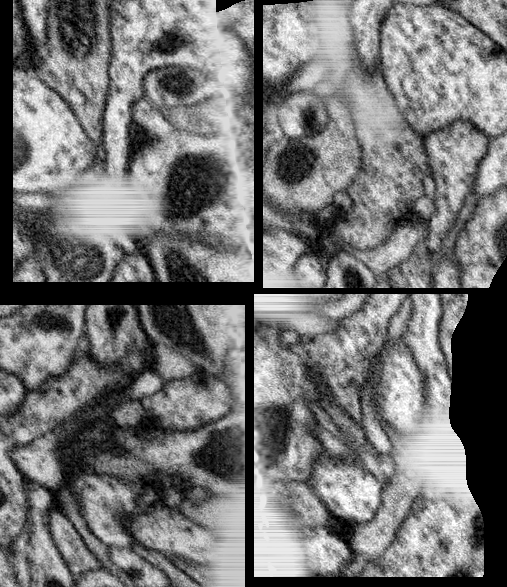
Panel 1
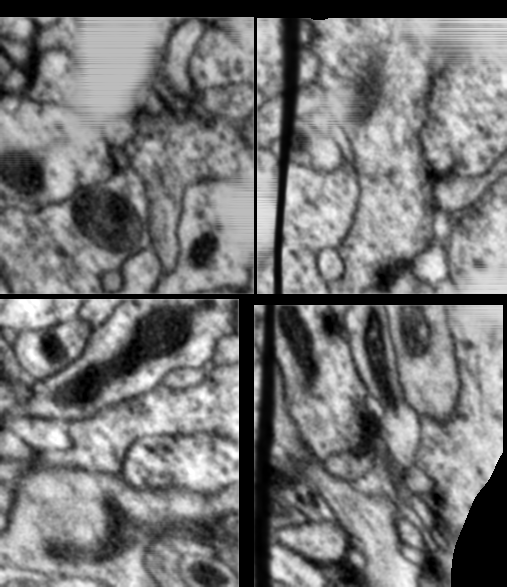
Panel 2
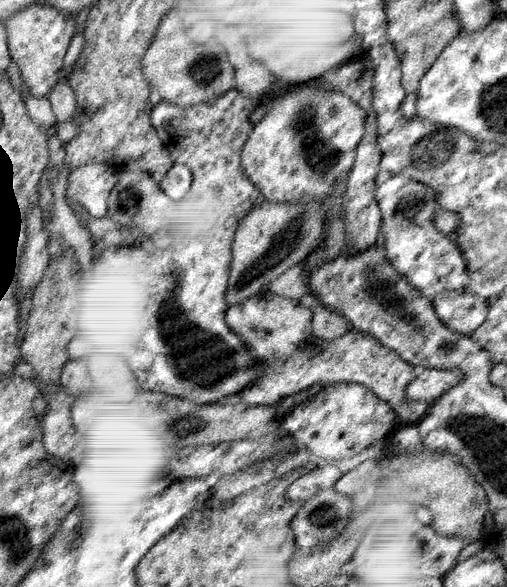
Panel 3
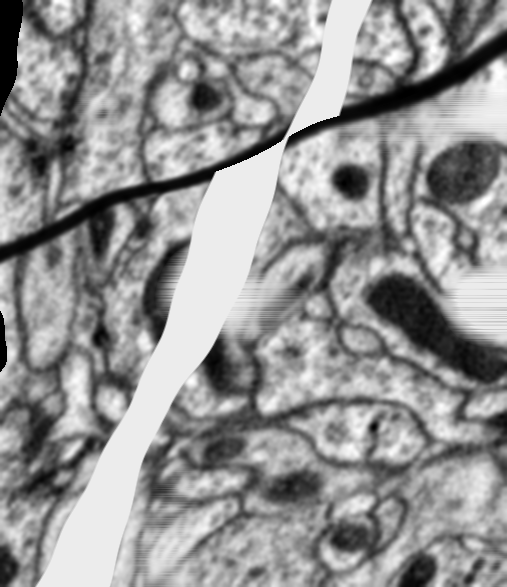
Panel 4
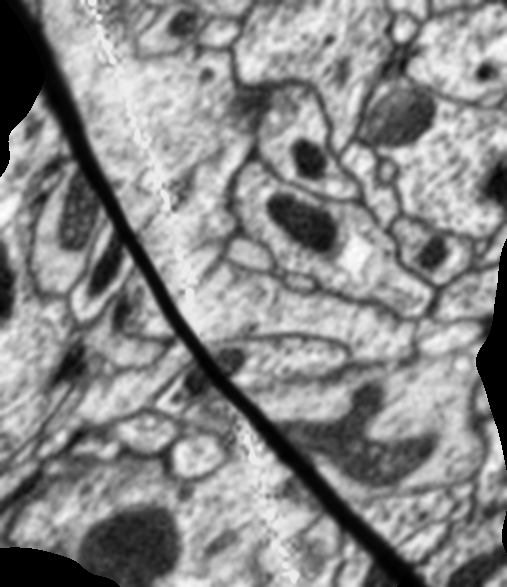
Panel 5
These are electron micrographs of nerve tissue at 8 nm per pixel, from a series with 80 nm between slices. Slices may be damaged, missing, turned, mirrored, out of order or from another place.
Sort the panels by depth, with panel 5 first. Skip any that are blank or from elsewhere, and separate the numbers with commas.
5, 2, 4, 3, 1

